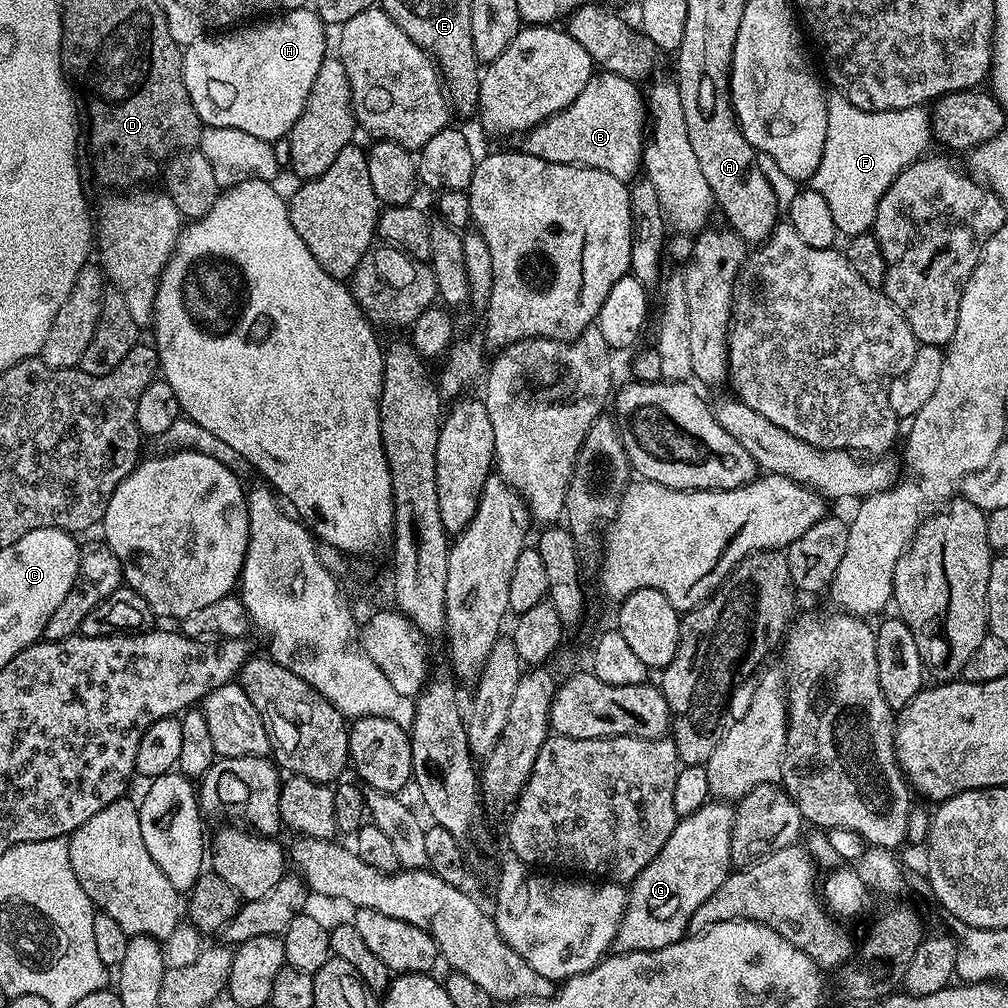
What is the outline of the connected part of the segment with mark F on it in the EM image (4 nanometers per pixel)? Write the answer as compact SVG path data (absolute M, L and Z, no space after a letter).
M842 95L828 96L826 146L822 150L822 162L818 162L818 170L812 175L810 187L826 198L841 237L863 236L875 225L878 202L884 191L892 185L903 168L921 159L929 151L928 143L933 143L933 140L932 117L927 107L867 112L854 106Z

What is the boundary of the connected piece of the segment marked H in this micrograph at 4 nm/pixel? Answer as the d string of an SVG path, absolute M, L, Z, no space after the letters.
M305 6L251 26L240 26L223 34L212 34L187 45L183 49L184 81L190 94L190 102L194 102L194 110L201 121L210 128L242 130L271 142L287 137L306 106L310 86L314 86L318 66L322 66L324 61L324 31L326 25L319 14Z

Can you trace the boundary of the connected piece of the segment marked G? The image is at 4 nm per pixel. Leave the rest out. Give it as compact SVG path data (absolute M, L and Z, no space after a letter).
M709 802L694 810L694 814L678 819L665 845L628 888L628 905L615 942L615 947L621 953L664 949L684 938L694 910L698 910L698 906L702 906L702 902L706 902L706 898L710 898L710 894L714 894L714 890L726 882L733 867L730 834L734 830L735 817L736 809L731 803Z

